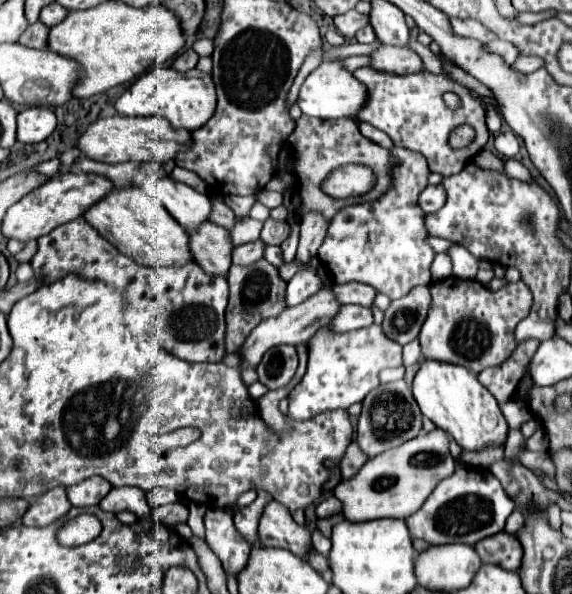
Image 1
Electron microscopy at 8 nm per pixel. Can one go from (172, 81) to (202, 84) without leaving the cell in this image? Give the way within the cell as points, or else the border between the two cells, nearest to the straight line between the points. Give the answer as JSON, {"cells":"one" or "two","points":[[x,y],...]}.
{"cells":"one","points":[[187,84]]}

